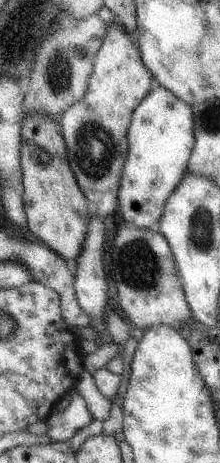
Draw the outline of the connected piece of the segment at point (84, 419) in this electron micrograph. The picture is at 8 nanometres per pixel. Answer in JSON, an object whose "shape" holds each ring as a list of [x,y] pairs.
{"shape":[[[79,387],[71,392],[71,397],[70,406],[61,413],[53,411],[47,422],[48,436],[55,442],[71,441],[81,429],[85,429],[95,421],[88,401],[79,393]]]}

